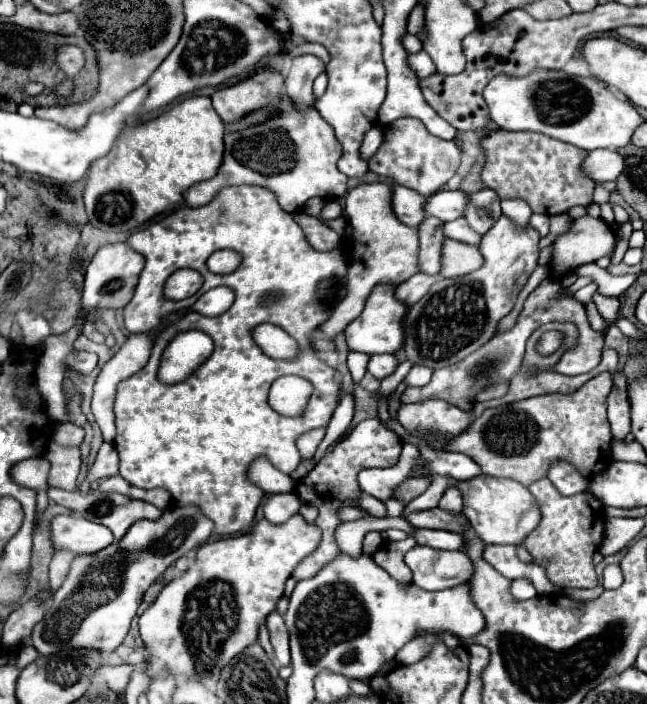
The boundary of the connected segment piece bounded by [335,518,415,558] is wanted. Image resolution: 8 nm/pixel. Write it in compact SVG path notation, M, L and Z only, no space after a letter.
M361 518L355 522L343 522L335 530L335 540L343 554L357 558L361 554L361 540L369 530L389 530L391 526L403 526L407 536L413 536L415 532L405 518Z

